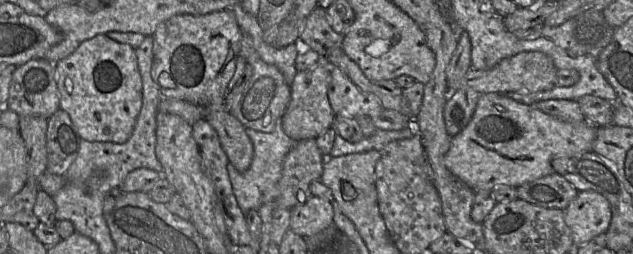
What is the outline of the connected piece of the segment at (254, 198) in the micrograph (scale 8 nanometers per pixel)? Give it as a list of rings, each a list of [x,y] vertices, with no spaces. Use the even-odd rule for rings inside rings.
[[[282,121],[277,122],[275,130],[271,133],[264,133],[251,128],[246,128],[246,133],[254,147],[254,157],[249,169],[245,172],[239,172],[232,163],[229,162],[227,165],[233,192],[245,215],[252,209],[258,210],[264,203],[275,202],[278,199],[283,162],[297,142],[285,134]]]

